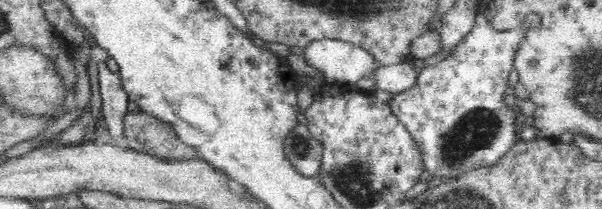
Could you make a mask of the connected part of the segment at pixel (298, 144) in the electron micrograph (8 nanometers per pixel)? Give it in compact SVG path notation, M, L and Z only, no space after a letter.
M299 123L284 140L286 157L304 177L314 178L320 174L321 142L312 136L307 125Z

